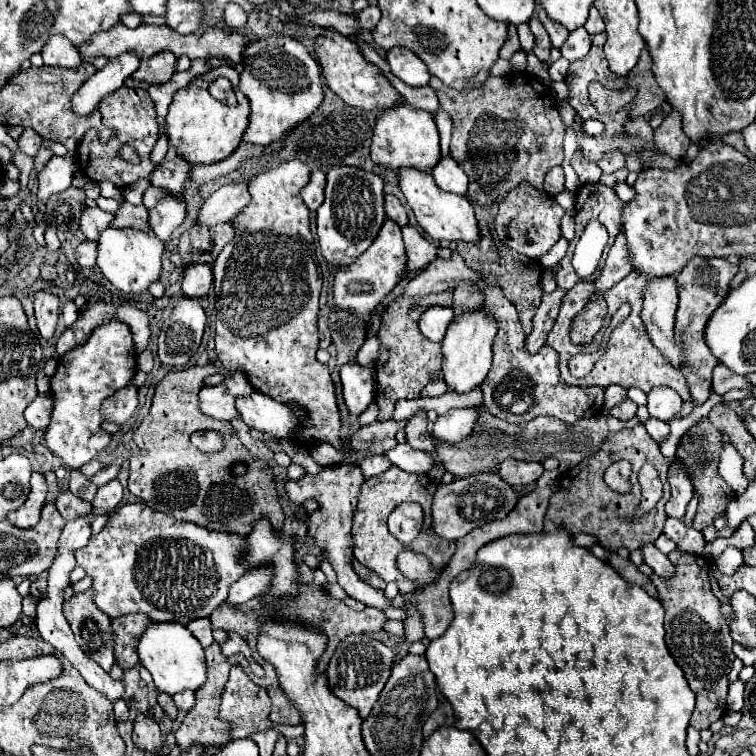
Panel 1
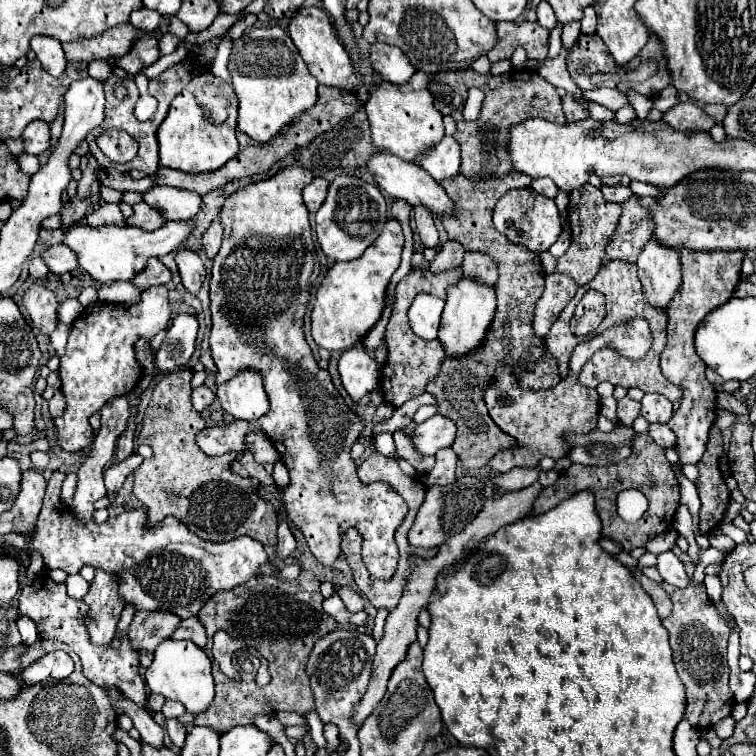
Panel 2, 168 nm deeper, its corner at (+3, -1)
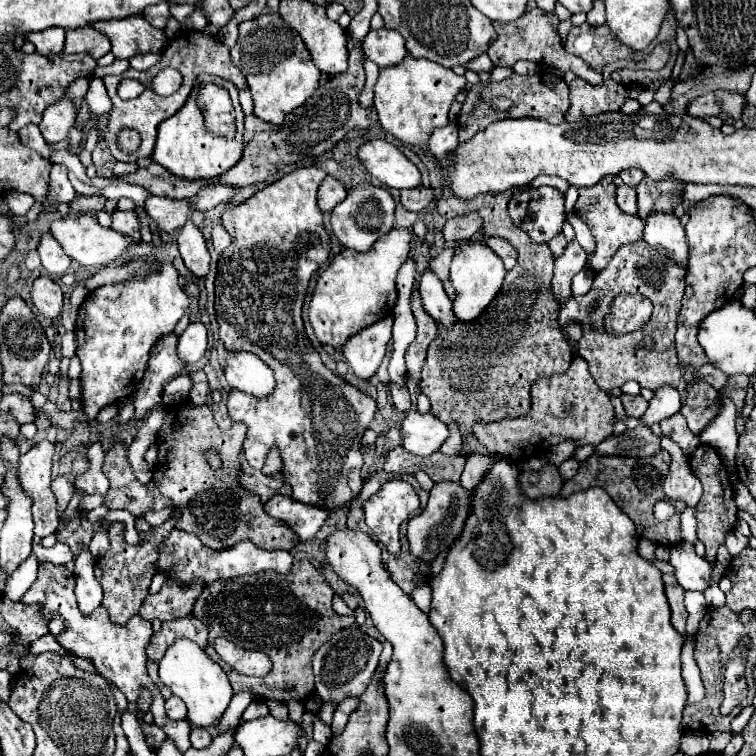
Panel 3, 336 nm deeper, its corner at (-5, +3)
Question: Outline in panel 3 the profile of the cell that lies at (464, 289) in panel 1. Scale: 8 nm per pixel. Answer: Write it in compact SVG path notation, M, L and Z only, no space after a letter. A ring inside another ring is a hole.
M486 238L484 244L496 252L496 256L504 262L504 268L506 270L512 270L512 266L516 264L516 250L506 242L506 240L500 240L500 238Z

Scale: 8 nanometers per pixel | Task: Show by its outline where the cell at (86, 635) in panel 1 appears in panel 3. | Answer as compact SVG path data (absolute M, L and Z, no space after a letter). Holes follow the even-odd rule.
M138 518L136 528L146 536L146 540L138 546L130 546L124 540L120 540L120 528L124 528L122 522L112 522L110 548L102 558L96 560L94 574L104 588L102 606L108 610L110 620L114 624L124 626L124 624L128 624L128 620L132 616L138 614L142 600L148 596L148 586L152 582L152 576L156 574L156 568L152 568L152 564L156 562L156 546L160 546L160 540L164 540L164 536L168 536L168 532L174 528L174 524L168 520L162 526L152 528L144 518Z

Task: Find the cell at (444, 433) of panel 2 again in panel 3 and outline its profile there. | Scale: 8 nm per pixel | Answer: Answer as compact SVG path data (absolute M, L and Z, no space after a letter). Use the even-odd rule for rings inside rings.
M410 412L402 420L402 446L418 456L430 456L446 442L450 436L448 426L434 414Z

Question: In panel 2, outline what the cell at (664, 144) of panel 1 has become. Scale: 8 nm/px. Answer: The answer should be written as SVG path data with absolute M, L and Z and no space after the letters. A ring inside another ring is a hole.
M690 100L672 106L664 114L664 120L676 130L710 130L716 124L712 116L708 116L702 108L698 108Z

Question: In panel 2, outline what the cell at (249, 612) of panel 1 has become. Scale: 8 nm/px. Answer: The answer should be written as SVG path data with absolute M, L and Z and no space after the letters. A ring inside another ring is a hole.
M302 570L294 580L278 580L276 576L254 576L246 584L238 584L228 592L216 592L208 604L200 610L198 620L206 628L207 644L204 652L212 663L215 697L208 712L196 716L198 726L210 726L218 734L232 730L234 726L252 724L256 714L296 712L304 716L316 710L310 690L310 680L304 672L308 654L312 652L314 640L334 630L334 618L322 610L324 596L320 594L320 580L310 570ZM224 630L234 640L256 648L270 664L270 684L260 687L251 685L252 674L242 674L242 680L228 678L214 661L211 654L214 632Z

